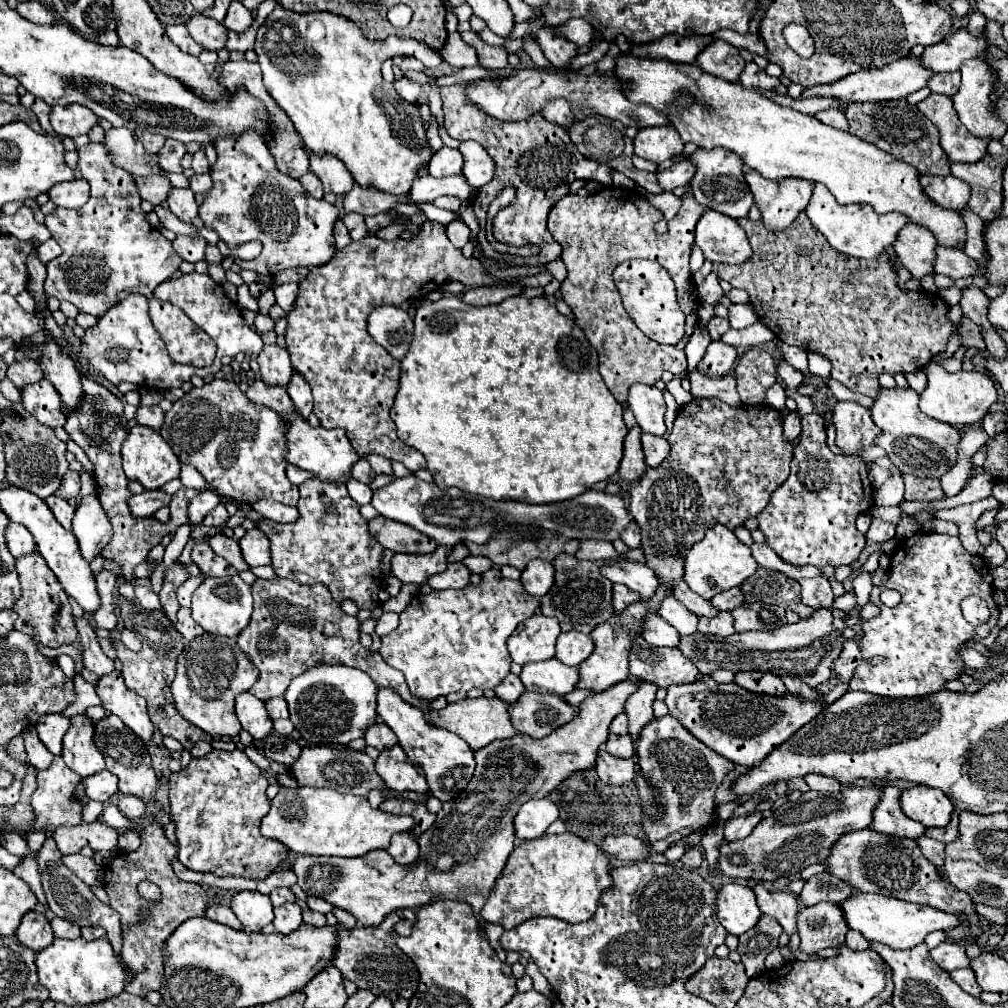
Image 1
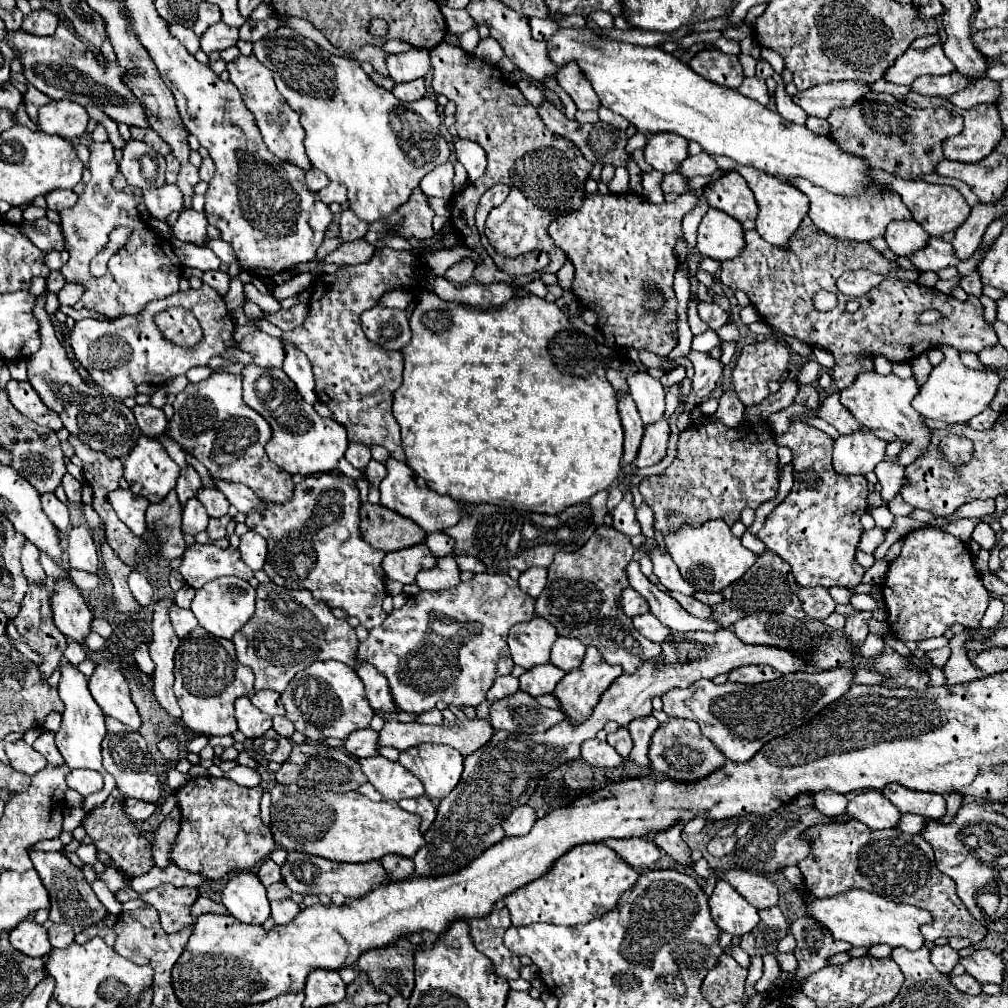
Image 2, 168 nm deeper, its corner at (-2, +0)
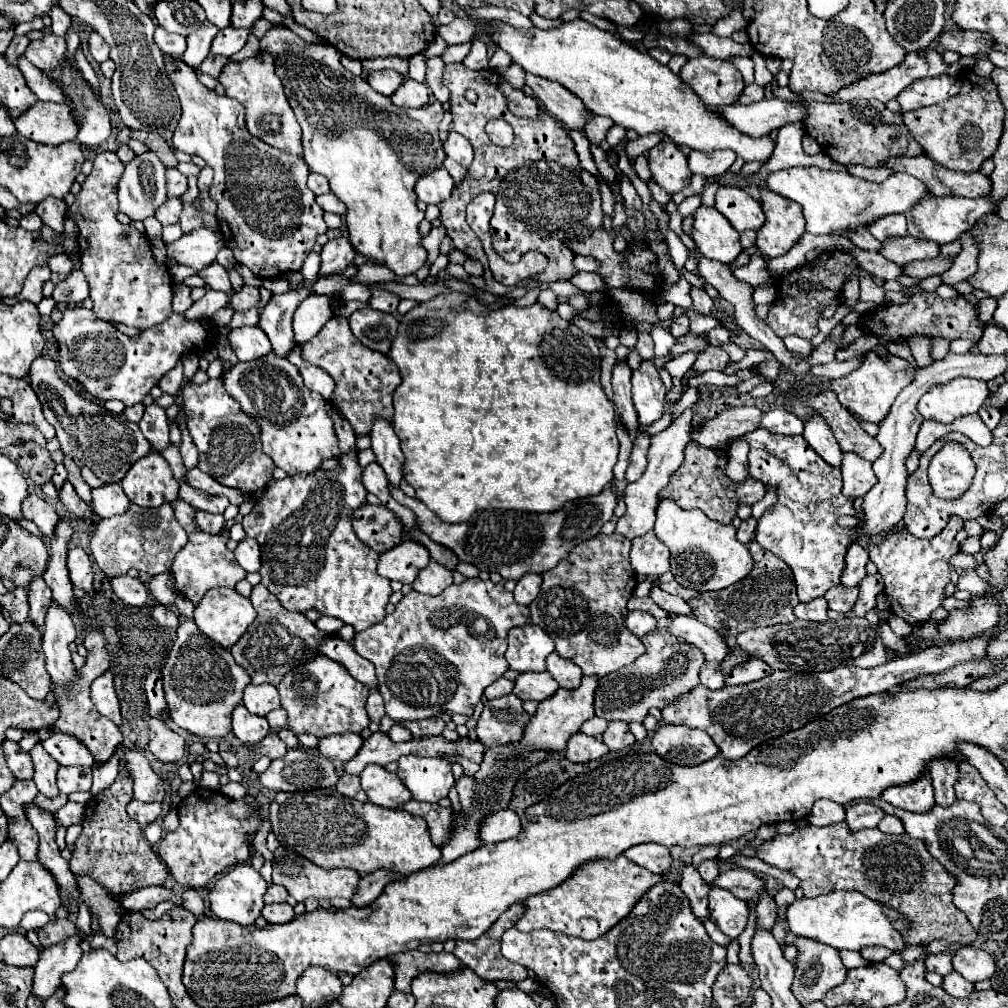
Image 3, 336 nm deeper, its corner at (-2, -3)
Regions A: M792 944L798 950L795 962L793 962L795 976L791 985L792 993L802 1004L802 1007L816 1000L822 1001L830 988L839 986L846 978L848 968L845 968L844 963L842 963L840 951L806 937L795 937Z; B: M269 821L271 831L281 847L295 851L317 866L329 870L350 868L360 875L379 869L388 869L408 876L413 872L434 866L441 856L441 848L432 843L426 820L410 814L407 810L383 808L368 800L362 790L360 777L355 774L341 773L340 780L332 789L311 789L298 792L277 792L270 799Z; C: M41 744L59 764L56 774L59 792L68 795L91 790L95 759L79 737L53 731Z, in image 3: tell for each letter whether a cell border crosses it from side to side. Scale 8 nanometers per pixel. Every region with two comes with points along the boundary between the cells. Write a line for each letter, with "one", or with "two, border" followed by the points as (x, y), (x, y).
A: one
B: two, border (334, 788), (343, 795), (353, 799), (368, 801)
C: two, border (59, 766), (82, 765), (91, 768)

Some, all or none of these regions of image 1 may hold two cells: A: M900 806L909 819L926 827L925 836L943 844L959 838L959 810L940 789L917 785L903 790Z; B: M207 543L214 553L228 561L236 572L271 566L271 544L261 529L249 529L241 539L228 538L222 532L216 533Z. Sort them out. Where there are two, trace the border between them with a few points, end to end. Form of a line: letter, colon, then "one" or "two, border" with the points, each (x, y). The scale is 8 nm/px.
A: two, border (954, 809), (951, 813), (951, 818), (944, 826), (926, 828)
B: two, border (239, 539), (241, 555), (250, 568)

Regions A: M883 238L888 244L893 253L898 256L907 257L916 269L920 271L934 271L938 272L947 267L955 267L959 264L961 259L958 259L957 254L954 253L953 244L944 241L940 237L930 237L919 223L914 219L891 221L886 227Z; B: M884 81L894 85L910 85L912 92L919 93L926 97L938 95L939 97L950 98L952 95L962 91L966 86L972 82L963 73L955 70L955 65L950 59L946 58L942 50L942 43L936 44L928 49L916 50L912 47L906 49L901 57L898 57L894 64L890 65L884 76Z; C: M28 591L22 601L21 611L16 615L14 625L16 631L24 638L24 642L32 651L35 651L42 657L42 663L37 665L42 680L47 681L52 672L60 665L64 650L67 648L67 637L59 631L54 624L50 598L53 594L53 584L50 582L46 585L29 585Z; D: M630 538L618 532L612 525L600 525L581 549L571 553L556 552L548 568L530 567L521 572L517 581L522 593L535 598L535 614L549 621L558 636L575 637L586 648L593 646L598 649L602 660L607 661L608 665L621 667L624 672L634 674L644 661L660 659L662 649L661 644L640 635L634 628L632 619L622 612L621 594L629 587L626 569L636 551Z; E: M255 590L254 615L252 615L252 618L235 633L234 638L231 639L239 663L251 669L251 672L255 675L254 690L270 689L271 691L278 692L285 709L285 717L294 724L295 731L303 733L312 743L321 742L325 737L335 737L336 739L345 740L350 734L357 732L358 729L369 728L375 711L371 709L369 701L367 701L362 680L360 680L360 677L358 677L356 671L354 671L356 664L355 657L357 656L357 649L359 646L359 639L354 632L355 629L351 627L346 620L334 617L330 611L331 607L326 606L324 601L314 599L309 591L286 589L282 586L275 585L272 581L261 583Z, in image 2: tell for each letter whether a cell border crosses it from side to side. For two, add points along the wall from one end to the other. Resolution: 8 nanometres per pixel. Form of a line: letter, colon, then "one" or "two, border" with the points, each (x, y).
A: two, border (930, 237), (923, 246), (914, 250), (907, 257)
B: two, border (954, 70), (946, 74), (920, 75), (909, 84)
C: one
D: two, border (547, 568), (546, 582), (537, 598)
E: two, border (353, 668), (340, 660), (314, 660), (285, 686), (281, 694)

